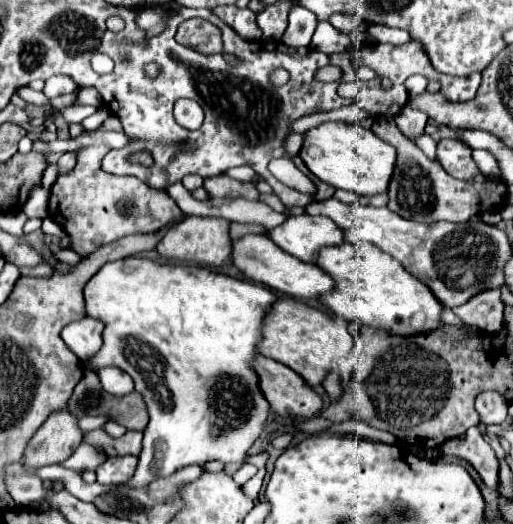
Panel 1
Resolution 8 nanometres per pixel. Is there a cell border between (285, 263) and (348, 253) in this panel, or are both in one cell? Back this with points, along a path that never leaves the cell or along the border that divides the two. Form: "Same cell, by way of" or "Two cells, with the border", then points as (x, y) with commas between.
Two cells, with the border (312, 263), (318, 266), (320, 271), (331, 276), (334, 282), (331, 291), (325, 292), (320, 297), (316, 297), (316, 299)

